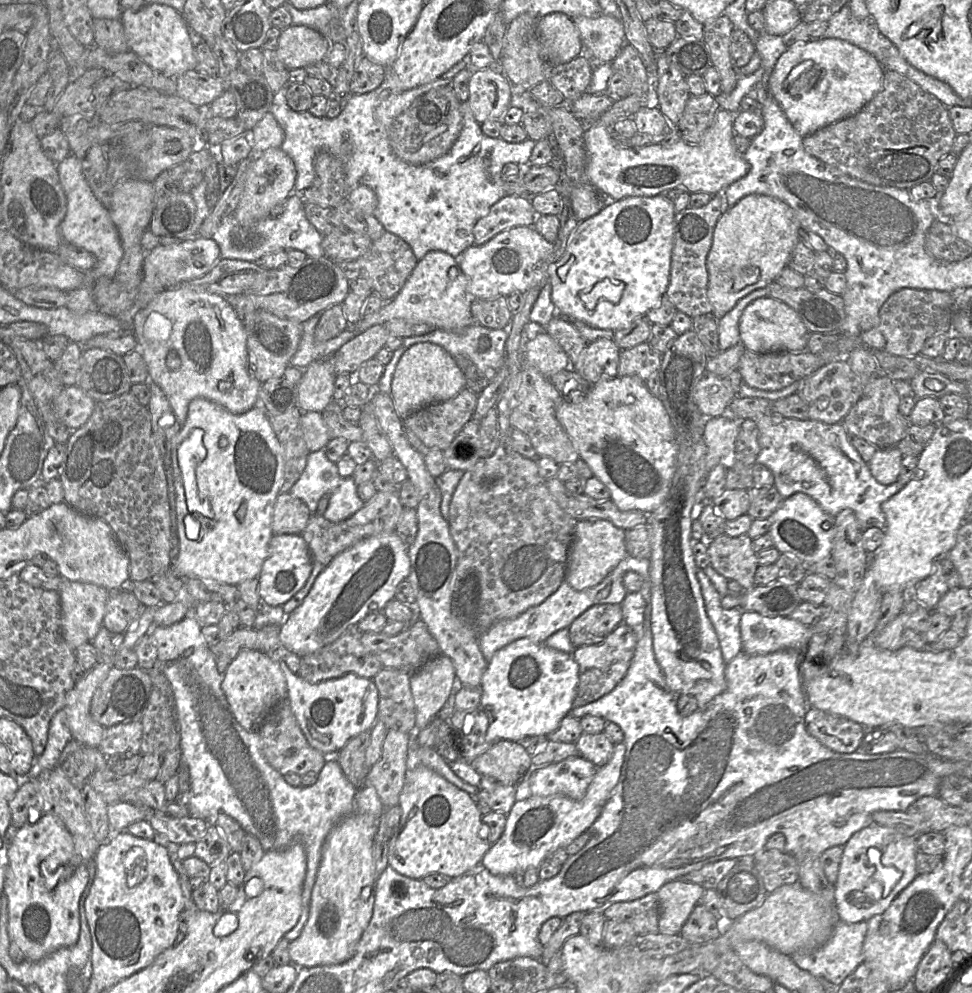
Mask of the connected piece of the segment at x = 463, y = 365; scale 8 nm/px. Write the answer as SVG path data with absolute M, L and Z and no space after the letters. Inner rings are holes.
M474 322L467 328L458 331L446 331L442 329L434 329L426 334L419 336L410 336L403 338L403 346L409 348L414 344L430 342L444 348L456 361L458 367L462 370L466 379L477 380L478 370L485 373L487 368L493 368L498 371L505 364L505 345L509 336L509 325L503 329L492 329ZM487 336L491 340L490 348L485 352L478 351L479 339Z

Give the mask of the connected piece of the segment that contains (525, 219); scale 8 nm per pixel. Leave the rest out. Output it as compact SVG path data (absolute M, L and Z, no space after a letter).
M505 195L493 204L488 214L480 218L473 228L474 244L483 245L495 235L516 226L533 227L538 214L532 206L531 198L527 196Z

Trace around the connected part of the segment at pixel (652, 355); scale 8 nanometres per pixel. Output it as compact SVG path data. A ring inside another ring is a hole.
M649 342L622 350L618 365L618 376L638 376L646 381L653 372L661 368L662 356Z

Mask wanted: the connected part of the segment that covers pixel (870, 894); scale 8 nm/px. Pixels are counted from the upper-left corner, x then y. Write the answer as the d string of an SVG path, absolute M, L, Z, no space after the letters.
M871 823L852 835L844 845L837 881L834 884L835 914L839 921L867 922L871 917L882 914L902 890L918 876L916 855L919 849L916 838L907 837L892 828L882 827L876 823Z

